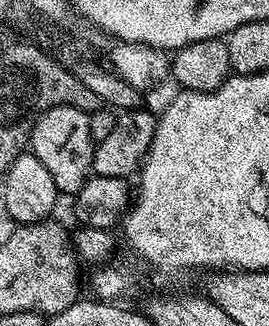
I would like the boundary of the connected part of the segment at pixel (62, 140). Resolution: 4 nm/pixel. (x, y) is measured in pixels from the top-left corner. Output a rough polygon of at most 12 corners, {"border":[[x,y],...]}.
{"border":[[50,107],[30,151],[54,187],[75,195],[92,173],[96,142],[78,107]]}

